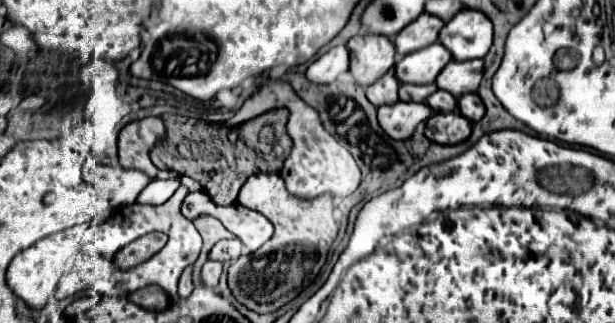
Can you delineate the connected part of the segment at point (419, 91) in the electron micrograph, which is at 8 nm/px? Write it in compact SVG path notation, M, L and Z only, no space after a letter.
M434 83L428 85L400 85L400 101L418 101L424 103L438 87Z

